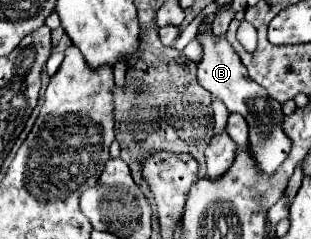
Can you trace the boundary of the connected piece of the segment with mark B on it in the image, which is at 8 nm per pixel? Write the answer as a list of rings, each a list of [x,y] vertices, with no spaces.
[[[201,23],[197,35],[199,35],[199,41],[203,43],[203,59],[197,65],[199,83],[213,97],[217,97],[227,107],[229,113],[241,113],[245,117],[245,121],[249,125],[249,147],[247,147],[247,151],[255,159],[257,167],[263,173],[273,175],[291,151],[291,139],[287,139],[287,133],[283,131],[285,115],[281,111],[281,103],[271,99],[259,83],[249,79],[247,69],[243,67],[239,55],[235,55],[233,47],[225,39],[215,39],[211,35],[211,27],[205,27]]]

